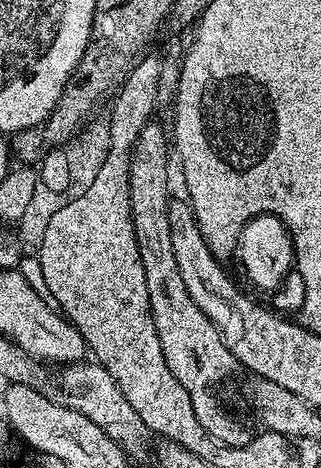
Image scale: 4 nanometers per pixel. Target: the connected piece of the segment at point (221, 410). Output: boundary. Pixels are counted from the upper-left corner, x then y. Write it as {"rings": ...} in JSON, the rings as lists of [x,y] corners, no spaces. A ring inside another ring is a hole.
{"rings":[[[148,123],[141,131],[137,143],[131,150],[131,170],[129,171],[129,203],[131,204],[131,218],[133,231],[137,239],[137,247],[141,255],[141,263],[145,267],[145,283],[149,287],[149,307],[153,315],[153,327],[157,327],[157,339],[161,339],[161,352],[165,355],[165,363],[169,363],[169,371],[189,391],[189,403],[193,403],[193,415],[197,415],[197,423],[201,423],[203,430],[226,447],[241,447],[249,443],[253,436],[251,421],[243,413],[235,413],[239,405],[231,401],[231,389],[227,384],[235,377],[237,362],[235,356],[225,347],[221,335],[215,324],[189,299],[189,291],[185,291],[185,282],[181,279],[181,270],[177,267],[177,259],[173,255],[173,239],[169,227],[167,207],[167,149],[169,153],[169,137],[163,134],[163,129],[154,123]]]}

